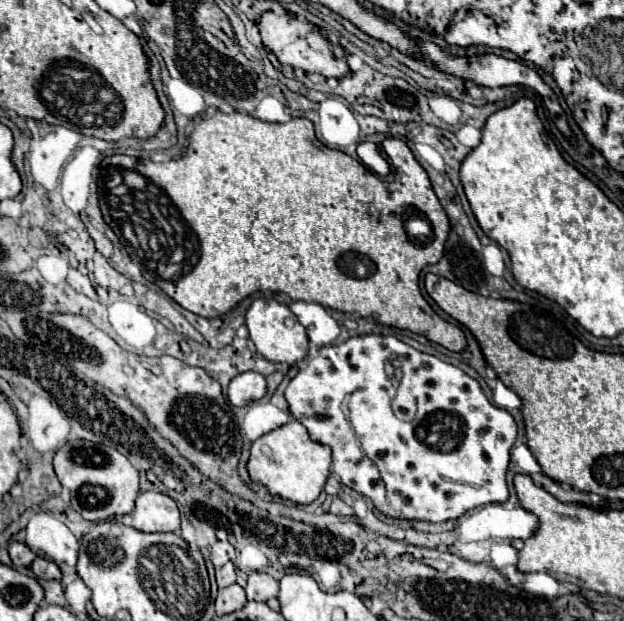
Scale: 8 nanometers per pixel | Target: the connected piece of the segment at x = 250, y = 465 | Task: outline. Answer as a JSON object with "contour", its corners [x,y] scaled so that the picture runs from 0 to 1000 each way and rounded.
{"contour":[[[465,678],[404,713],[394,755],[401,771],[413,781],[423,781],[433,797],[462,804],[474,813],[494,813],[516,794],[529,765],[529,742],[529,723],[522,717],[503,713],[484,681]]]}

